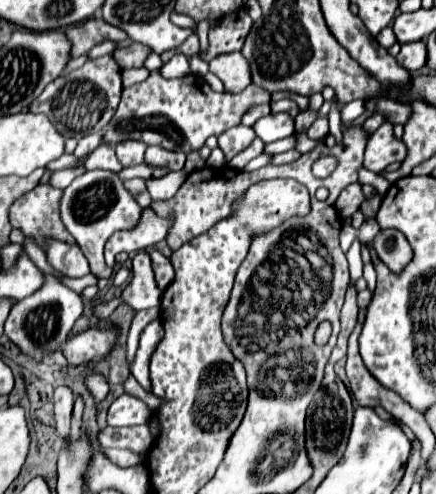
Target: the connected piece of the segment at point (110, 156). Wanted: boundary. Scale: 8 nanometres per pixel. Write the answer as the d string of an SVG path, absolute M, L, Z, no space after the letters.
M104 143L100 145L96 151L94 151L94 157L90 155L86 159L86 169L110 169L110 171L120 171L122 169L122 163L118 161L116 157L116 151L110 143Z

